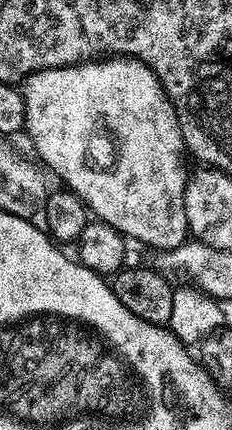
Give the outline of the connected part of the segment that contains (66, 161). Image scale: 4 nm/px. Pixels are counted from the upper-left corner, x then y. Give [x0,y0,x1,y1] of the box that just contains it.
[23,57,189,253]

